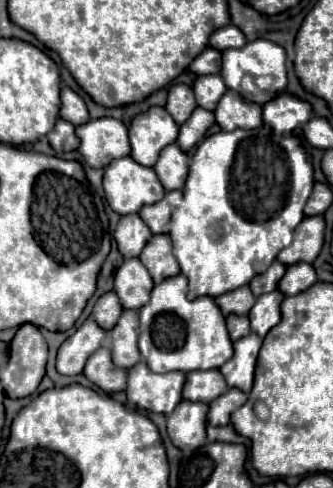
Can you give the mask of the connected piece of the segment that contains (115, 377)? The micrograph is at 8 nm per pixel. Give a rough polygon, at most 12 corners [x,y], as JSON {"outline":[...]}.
{"outline":[[108,347],[86,361],[84,375],[106,393],[126,389],[126,369]]}

